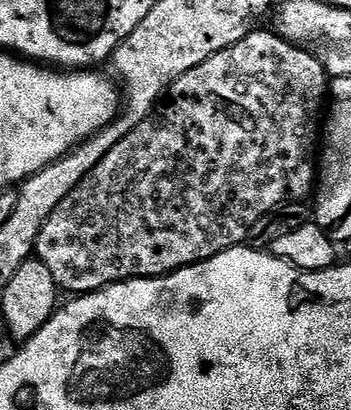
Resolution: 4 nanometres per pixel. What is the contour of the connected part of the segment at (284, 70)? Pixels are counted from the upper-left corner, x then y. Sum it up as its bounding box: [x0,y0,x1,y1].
[34,29,330,296]

